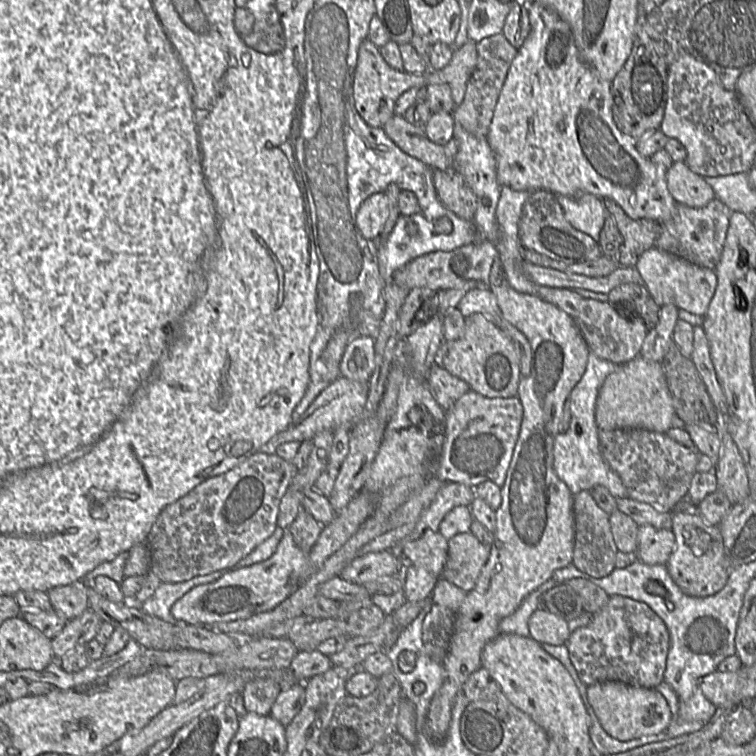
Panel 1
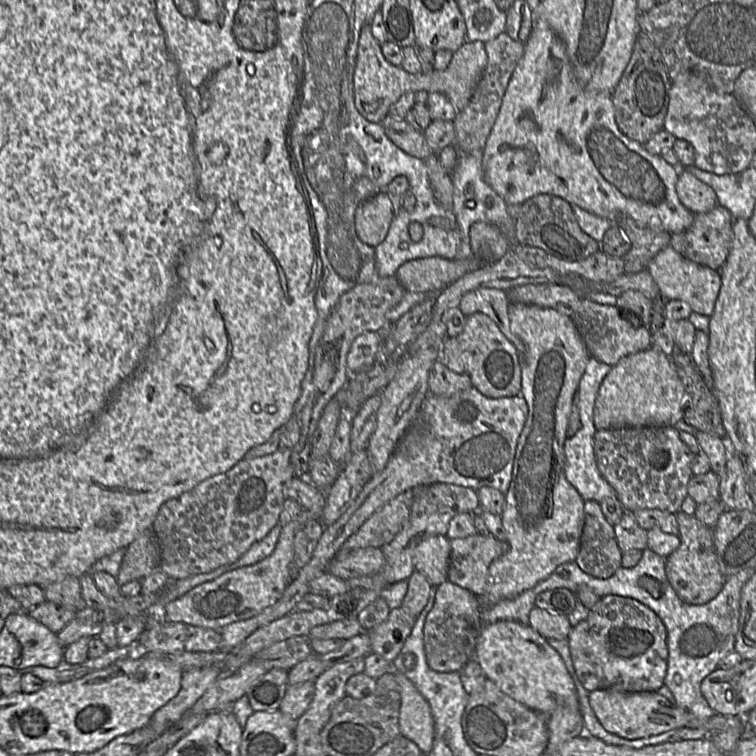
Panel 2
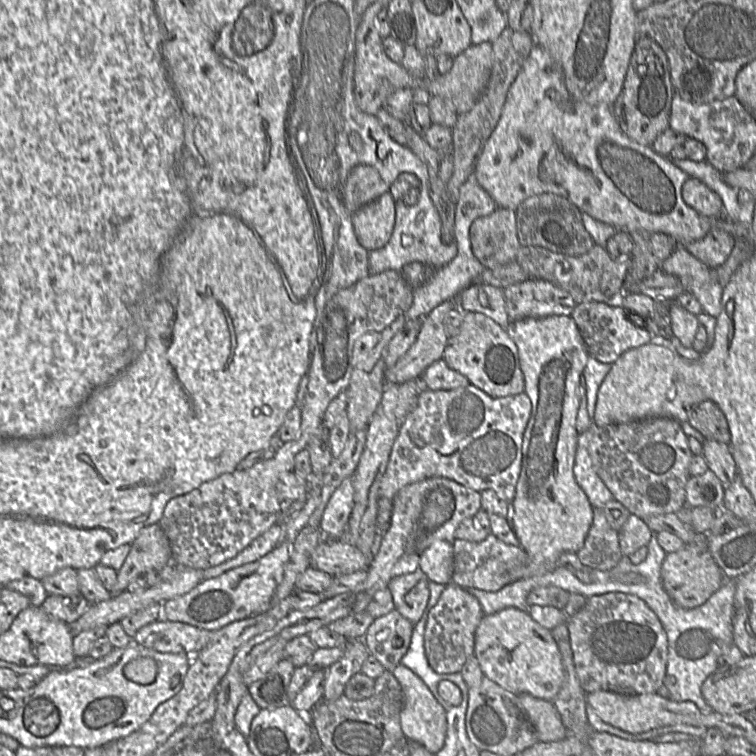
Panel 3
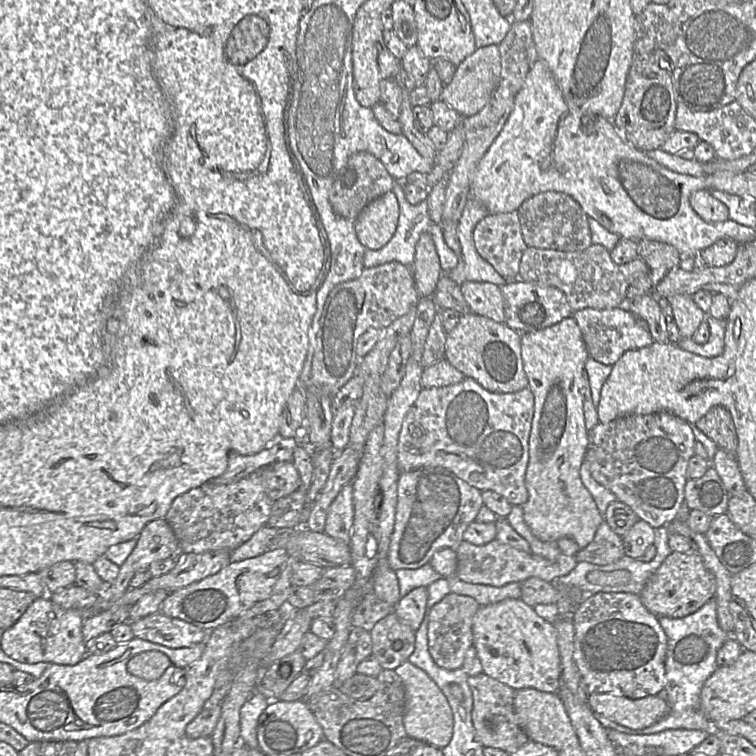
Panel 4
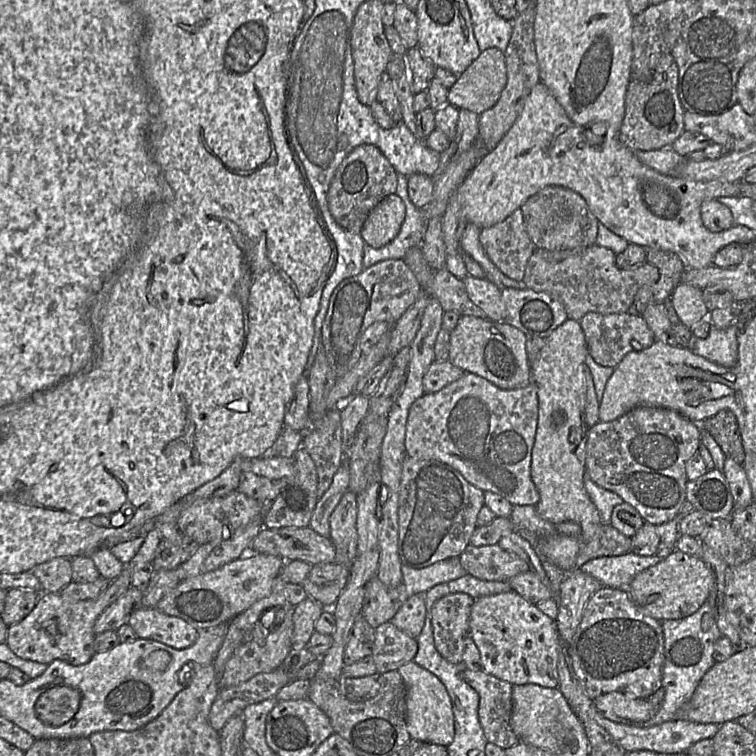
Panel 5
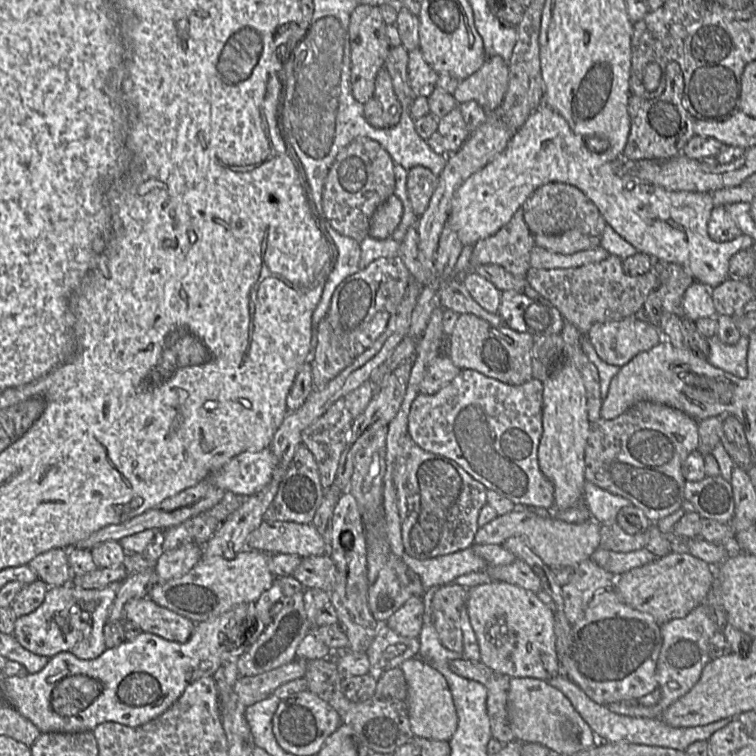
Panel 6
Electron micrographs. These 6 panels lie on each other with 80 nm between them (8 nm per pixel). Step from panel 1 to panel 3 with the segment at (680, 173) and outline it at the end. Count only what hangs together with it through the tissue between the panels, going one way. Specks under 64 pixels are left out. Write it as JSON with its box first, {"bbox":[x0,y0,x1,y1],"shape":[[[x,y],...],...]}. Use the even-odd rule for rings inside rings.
{"bbox":[682,177,723,217],"shape":[[[689,177],[682,186],[685,203],[706,217],[723,216],[721,198],[697,178]]]}

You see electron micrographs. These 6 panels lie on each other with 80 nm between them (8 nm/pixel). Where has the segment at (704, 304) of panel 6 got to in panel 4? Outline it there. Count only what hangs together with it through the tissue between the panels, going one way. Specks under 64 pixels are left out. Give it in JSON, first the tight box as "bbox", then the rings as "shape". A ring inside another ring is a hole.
{"bbox":[667,294,708,338],"shape":[[[677,294],[667,298],[682,338],[692,338],[708,314],[697,306],[691,295]]]}

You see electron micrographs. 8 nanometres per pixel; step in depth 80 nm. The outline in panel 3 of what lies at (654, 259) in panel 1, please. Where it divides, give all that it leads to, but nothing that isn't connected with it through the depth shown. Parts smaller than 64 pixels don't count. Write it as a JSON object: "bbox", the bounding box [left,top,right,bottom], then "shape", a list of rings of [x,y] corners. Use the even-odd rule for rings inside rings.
{"bbox":[660,243,723,317],"shape":[[[677,243],[673,253],[662,263],[660,270],[677,277],[684,291],[693,295],[704,313],[717,317],[721,312],[723,287],[712,269]]]}

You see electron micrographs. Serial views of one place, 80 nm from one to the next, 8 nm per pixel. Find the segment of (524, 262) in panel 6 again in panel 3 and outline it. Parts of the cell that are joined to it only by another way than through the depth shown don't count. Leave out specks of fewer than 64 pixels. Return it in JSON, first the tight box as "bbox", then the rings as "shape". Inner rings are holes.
{"bbox":[469,208,521,268],"shape":[[[497,208],[490,215],[477,218],[470,226],[469,237],[474,256],[485,268],[497,268],[515,261],[521,247],[517,237],[515,210]]]}

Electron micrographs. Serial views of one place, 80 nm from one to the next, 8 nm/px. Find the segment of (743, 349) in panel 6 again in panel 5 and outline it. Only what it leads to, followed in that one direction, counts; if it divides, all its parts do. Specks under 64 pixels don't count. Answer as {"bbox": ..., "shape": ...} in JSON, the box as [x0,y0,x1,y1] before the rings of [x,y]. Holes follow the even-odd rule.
{"bbox":[688,320,738,367],"shape":[[[737,320],[725,329],[711,324],[709,335],[705,339],[692,339],[688,349],[715,364],[733,367],[738,360],[737,334]]]}

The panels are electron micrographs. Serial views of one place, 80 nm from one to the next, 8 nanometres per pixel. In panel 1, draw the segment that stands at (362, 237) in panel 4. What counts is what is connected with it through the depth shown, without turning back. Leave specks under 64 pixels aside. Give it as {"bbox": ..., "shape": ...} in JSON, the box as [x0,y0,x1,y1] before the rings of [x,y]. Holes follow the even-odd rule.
{"bbox":[356,192,389,241],"shape":[[[385,192],[375,193],[360,206],[356,222],[361,234],[368,240],[378,241],[389,216],[389,199]]]}

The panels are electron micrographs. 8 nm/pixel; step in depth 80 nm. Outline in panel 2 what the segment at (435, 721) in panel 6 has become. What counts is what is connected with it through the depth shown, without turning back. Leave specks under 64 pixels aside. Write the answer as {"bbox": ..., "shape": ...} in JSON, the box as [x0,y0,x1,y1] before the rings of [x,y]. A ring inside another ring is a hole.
{"bbox":[393,670,434,754],"shape":[[[393,670],[400,686],[400,734],[414,742],[425,754],[433,747],[434,720],[429,703],[404,674]]]}

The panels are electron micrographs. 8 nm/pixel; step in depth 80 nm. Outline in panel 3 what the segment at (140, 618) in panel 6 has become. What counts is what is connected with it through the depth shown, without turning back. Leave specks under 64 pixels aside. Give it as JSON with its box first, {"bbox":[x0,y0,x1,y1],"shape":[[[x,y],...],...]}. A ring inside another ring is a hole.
{"bbox":[133,618,211,655],"shape":[[[160,618],[141,627],[133,642],[161,653],[194,655],[206,646],[210,636],[211,631]]]}

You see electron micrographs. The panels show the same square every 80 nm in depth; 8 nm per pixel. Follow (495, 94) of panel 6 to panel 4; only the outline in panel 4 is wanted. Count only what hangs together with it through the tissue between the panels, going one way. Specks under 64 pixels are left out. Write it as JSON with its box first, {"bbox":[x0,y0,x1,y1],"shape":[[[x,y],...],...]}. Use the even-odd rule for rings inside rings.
{"bbox":[441,45,501,117],"shape":[[[488,45],[476,50],[456,66],[450,83],[444,85],[441,100],[456,110],[462,117],[477,114],[490,100],[501,76],[501,58],[498,45]]]}

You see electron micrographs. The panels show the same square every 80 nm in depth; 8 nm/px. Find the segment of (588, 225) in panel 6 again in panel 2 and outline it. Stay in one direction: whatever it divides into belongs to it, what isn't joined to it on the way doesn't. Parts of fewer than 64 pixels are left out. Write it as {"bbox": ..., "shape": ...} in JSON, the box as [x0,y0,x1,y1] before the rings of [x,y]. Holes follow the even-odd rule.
{"bbox":[514,194,601,262],"shape":[[[538,194],[520,205],[514,224],[514,241],[520,245],[539,248],[549,255],[568,262],[581,261],[601,249],[600,243],[581,230],[571,204],[552,194]]]}

